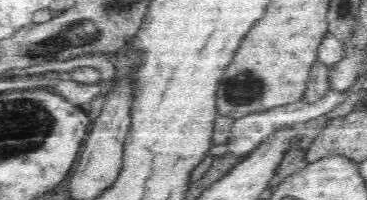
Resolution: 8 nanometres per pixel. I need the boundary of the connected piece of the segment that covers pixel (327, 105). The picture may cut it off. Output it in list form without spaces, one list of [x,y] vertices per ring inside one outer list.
[[[330,89],[321,99],[319,99],[319,101],[315,101],[315,103],[305,103],[301,99],[295,103],[290,103],[281,107],[274,107],[273,109],[265,110],[264,112],[252,113],[251,115],[240,117],[233,122],[232,128],[230,129],[230,136],[227,140],[227,153],[233,156],[249,154],[257,147],[257,145],[261,144],[261,141],[263,141],[267,135],[271,135],[273,131],[279,131],[279,129],[283,129],[283,127],[287,127],[287,125],[295,124],[302,126],[302,124],[309,121],[309,119],[333,111],[334,107],[341,105],[341,103],[345,103],[345,101],[349,99],[349,95],[349,91],[336,92]]]

